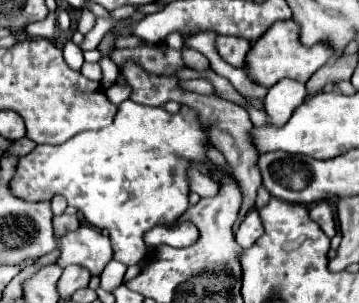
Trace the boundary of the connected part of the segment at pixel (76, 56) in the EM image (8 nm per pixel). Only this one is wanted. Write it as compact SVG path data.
M71 40L67 41L63 47L63 57L68 66L76 71L80 71L84 64L83 51Z

